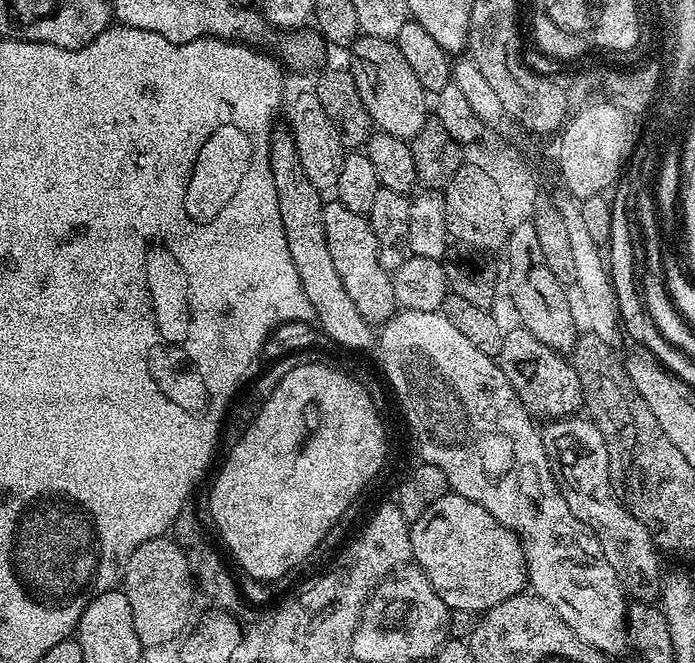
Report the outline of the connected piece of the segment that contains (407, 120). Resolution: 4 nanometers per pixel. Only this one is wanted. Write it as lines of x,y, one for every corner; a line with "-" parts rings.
361,34
352,41
351,52
350,71
373,125
394,138
411,142
430,122
430,96
406,58
402,58
402,50
391,40

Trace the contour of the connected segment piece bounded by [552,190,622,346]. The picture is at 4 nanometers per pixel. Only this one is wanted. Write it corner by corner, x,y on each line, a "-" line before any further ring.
560,190
556,196
553,195
552,201
562,216
562,222
566,225
569,241
571,241
571,252
573,252
576,271
574,286
576,290
580,290
582,302
586,308
589,331
598,335
598,338
610,346
614,346
619,338
622,338
622,325
616,292
603,251
591,239
587,225
584,223
579,199
566,190

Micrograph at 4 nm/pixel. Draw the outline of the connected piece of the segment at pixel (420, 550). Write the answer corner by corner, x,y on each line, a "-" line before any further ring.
455,494
443,496
438,498
438,502
434,502
434,506
430,506
430,510
426,510
426,514
422,514
422,518
411,521
410,527
412,530
412,560
418,565
420,571
426,574
426,578
434,586
438,598
442,598
442,602
450,610
466,610
467,612
483,614
489,608
498,606
502,602
509,600
511,596
519,596
525,591
528,579
528,564
524,561
524,546
520,537
506,525
499,524
478,502
470,502
466,498

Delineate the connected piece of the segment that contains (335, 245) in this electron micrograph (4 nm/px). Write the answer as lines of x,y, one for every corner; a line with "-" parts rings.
328,202
324,205
324,220
331,261
358,313
369,322
389,320
398,308
396,288
392,284
392,276
382,266
378,242
367,216
354,214
354,210
346,210
346,206
338,202

